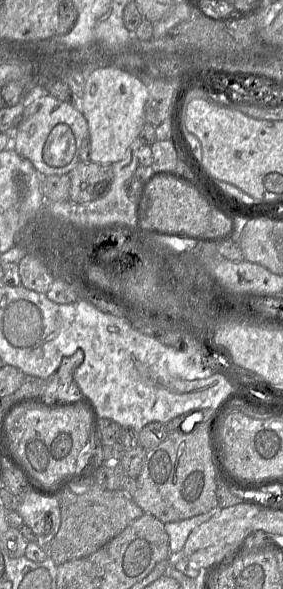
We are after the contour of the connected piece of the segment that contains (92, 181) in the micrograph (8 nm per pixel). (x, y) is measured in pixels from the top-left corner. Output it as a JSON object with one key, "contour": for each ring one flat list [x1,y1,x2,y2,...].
{"contour":[[78,162,68,173,70,188,68,200,82,204,105,196,113,181,111,165]]}

